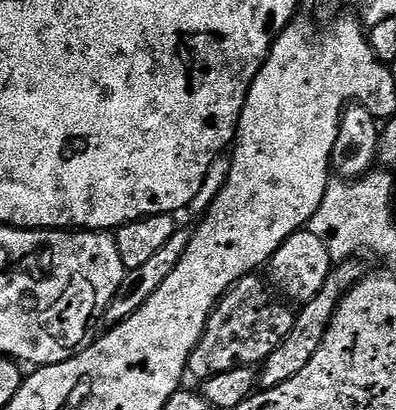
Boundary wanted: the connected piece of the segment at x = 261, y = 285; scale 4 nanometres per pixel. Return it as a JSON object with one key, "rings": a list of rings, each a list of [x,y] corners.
{"rings":[[[263,276],[244,277],[230,286],[224,292],[224,298],[213,307],[202,331],[202,339],[198,339],[188,360],[188,373],[202,383],[214,375],[222,375],[222,371],[259,367],[264,364],[270,351],[274,351],[274,347],[290,335],[290,327],[294,327],[295,322],[293,306],[281,300]]]}

